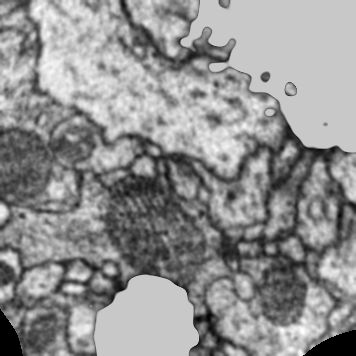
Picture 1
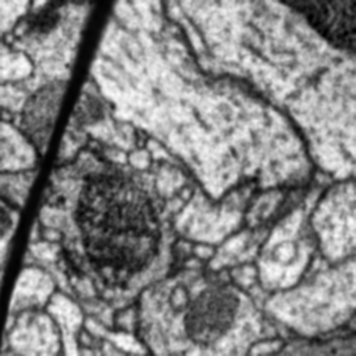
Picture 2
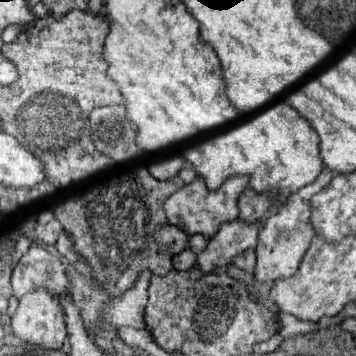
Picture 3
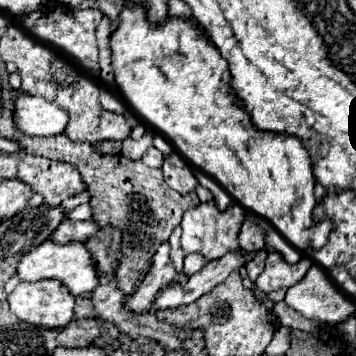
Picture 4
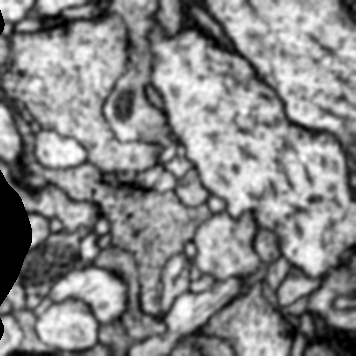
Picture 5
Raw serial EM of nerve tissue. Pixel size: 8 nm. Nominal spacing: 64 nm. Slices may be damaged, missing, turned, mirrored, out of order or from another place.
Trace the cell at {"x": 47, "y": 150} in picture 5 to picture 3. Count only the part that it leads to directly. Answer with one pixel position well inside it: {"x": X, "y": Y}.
{"x": 0, "y": 157}

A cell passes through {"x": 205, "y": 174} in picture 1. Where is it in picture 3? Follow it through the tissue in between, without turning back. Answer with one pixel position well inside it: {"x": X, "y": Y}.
{"x": 196, "y": 209}

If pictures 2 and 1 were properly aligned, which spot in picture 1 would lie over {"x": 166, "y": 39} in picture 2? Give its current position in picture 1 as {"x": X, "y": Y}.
{"x": 142, "y": 47}

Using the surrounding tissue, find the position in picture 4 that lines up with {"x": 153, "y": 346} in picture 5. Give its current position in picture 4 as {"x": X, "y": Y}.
{"x": 125, "y": 331}

